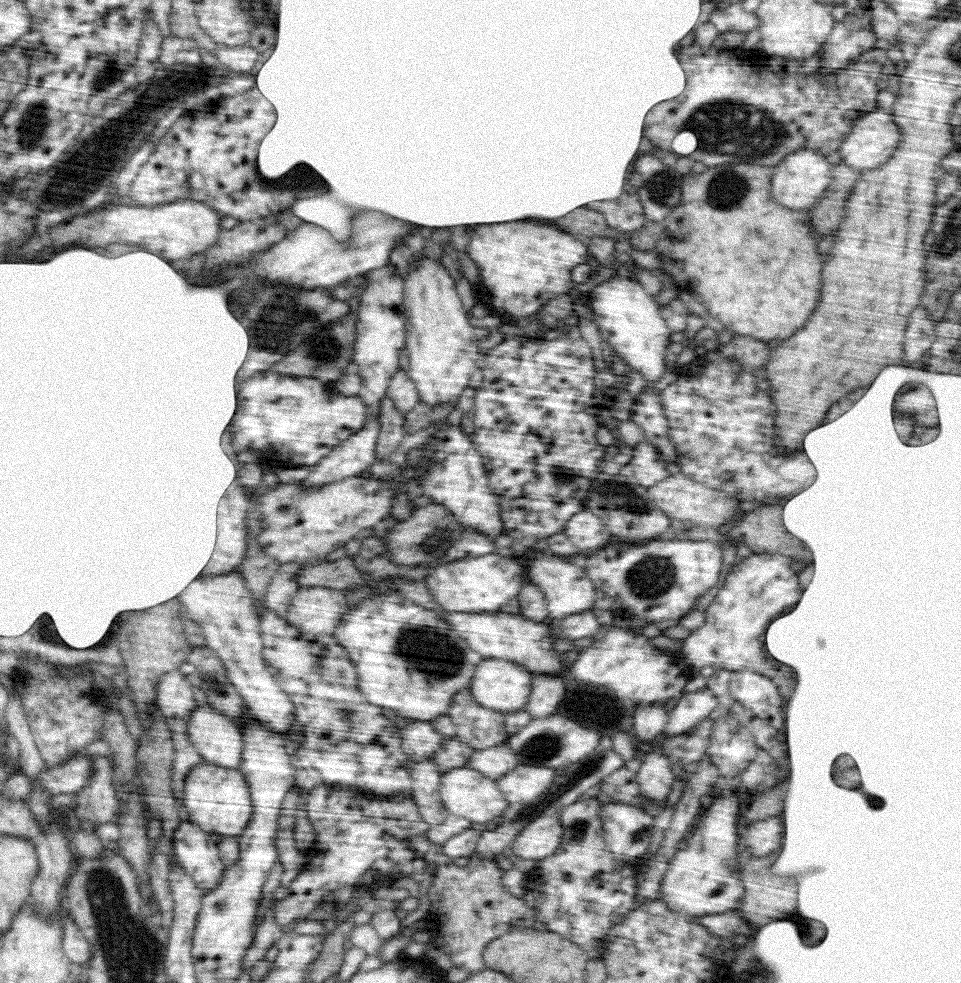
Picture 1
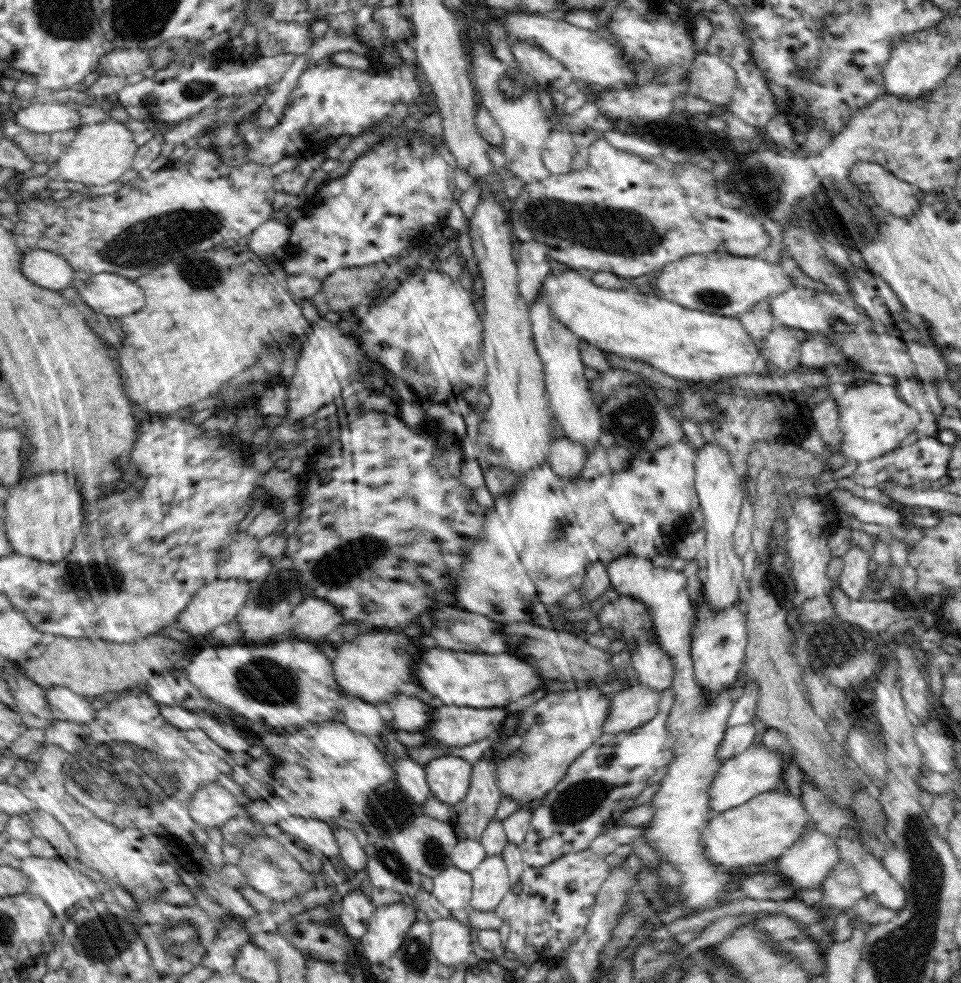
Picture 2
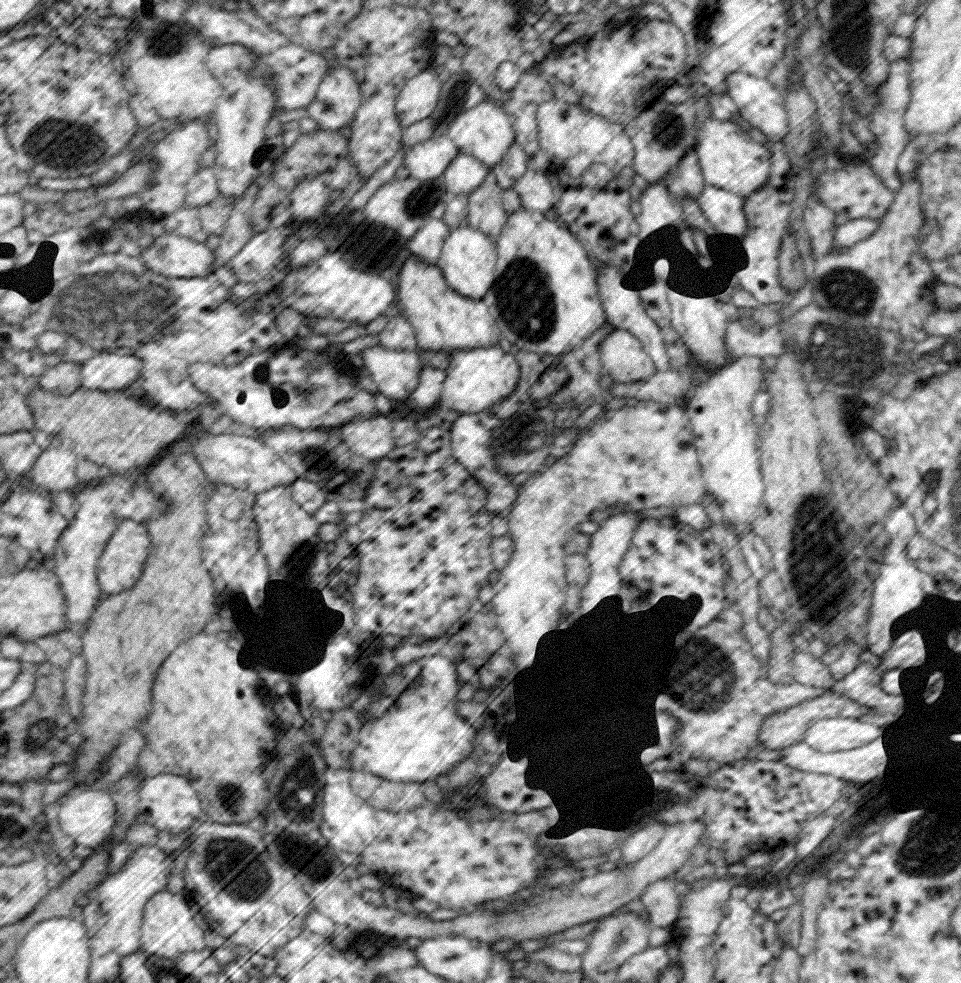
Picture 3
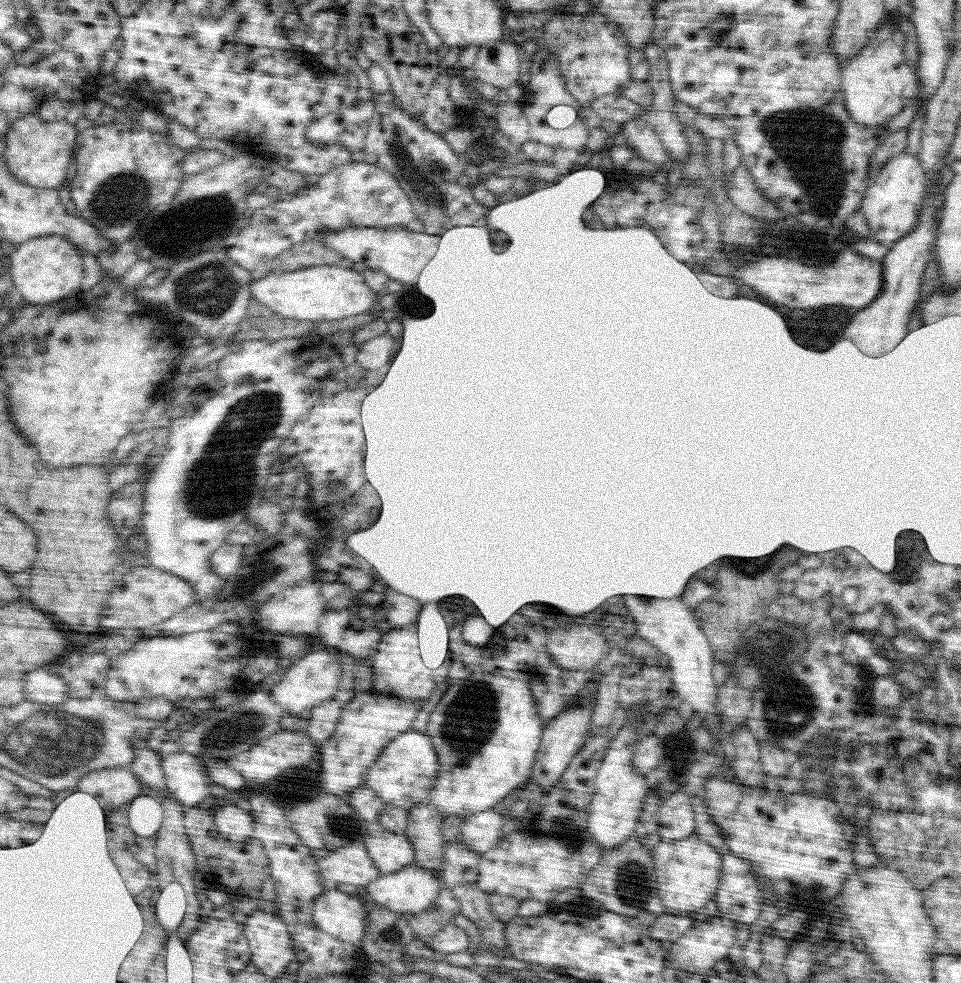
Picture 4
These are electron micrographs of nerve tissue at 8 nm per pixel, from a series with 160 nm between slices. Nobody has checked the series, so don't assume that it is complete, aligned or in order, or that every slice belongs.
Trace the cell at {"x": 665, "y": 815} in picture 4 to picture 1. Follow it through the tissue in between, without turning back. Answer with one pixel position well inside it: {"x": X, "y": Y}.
{"x": 217, "y": 739}

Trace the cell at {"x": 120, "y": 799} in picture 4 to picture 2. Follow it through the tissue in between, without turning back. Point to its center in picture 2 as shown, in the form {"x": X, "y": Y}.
{"x": 216, "y": 804}

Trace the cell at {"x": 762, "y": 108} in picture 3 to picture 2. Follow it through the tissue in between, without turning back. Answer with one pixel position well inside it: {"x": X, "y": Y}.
{"x": 807, "y": 862}

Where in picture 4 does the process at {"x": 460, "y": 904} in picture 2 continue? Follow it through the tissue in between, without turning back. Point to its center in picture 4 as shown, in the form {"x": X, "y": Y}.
{"x": 352, "y": 866}

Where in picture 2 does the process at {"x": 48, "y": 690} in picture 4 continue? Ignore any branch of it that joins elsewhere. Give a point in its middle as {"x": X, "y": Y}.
{"x": 66, "y": 705}

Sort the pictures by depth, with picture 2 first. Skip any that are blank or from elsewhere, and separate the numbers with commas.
2, 1, 3, 4

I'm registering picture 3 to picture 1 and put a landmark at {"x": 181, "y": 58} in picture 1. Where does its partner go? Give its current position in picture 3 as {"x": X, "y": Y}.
{"x": 791, "y": 897}

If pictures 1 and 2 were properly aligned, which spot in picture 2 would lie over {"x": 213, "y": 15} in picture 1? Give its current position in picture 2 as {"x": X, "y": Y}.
{"x": 664, "y": 72}

